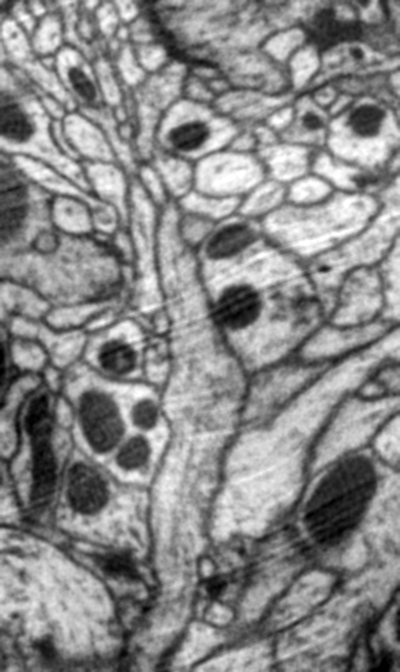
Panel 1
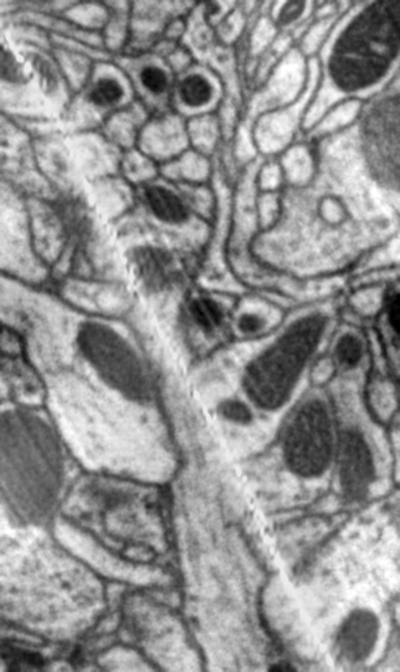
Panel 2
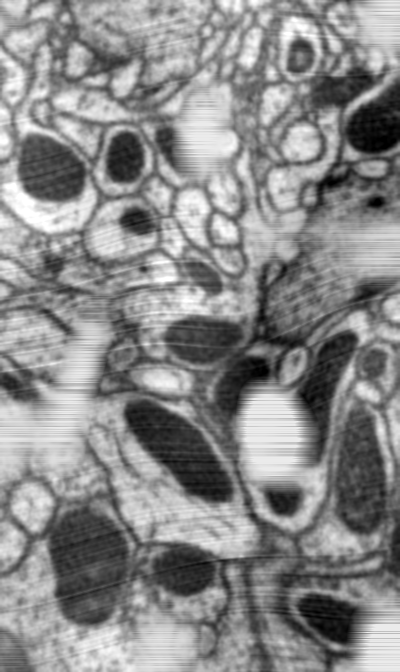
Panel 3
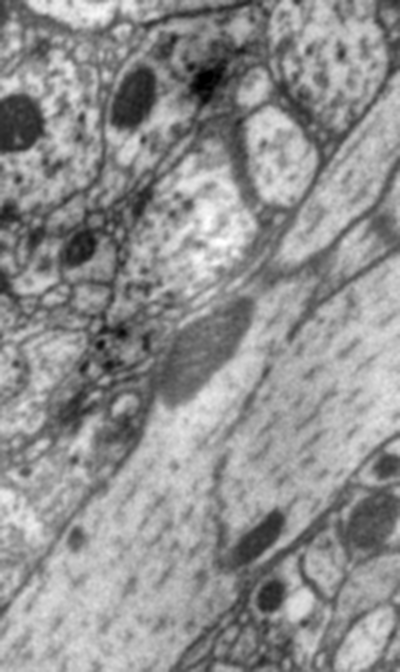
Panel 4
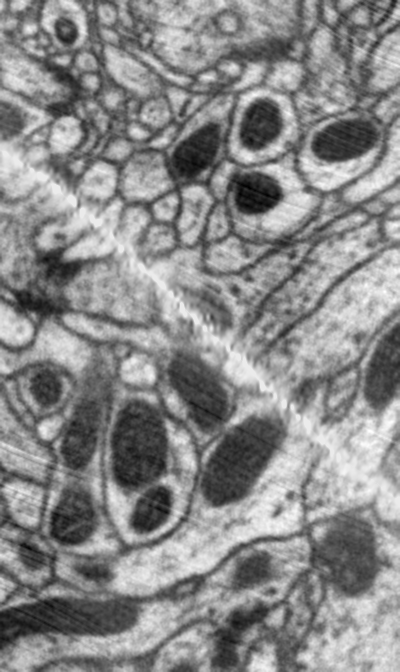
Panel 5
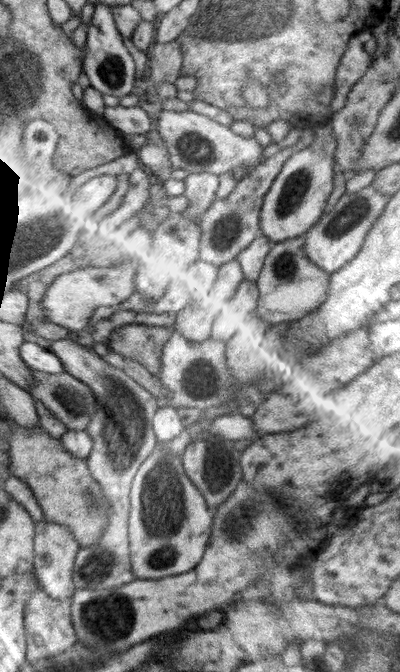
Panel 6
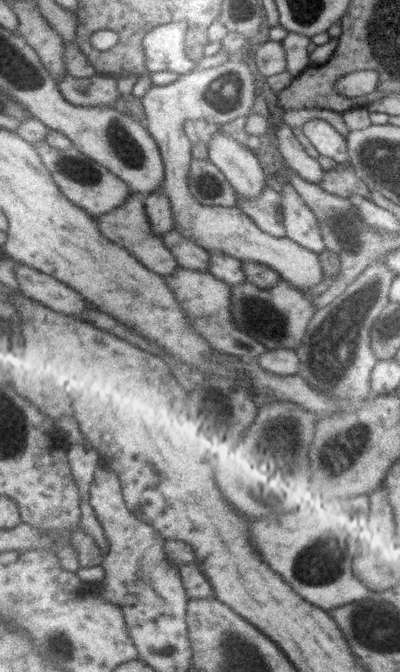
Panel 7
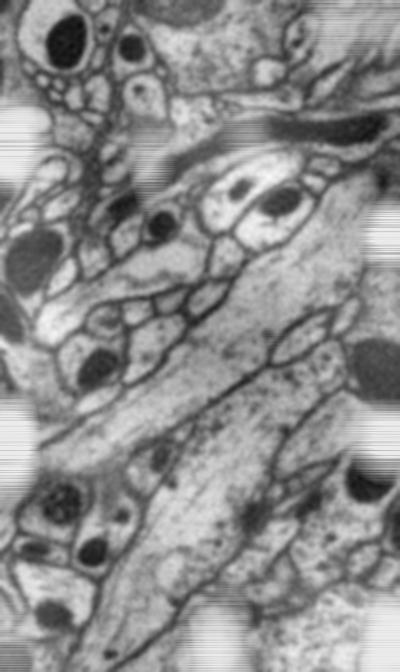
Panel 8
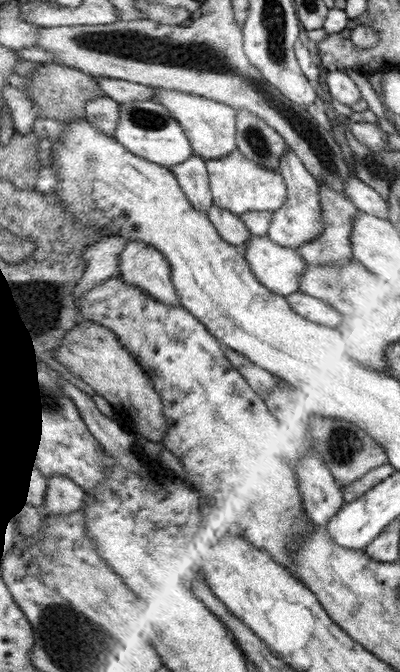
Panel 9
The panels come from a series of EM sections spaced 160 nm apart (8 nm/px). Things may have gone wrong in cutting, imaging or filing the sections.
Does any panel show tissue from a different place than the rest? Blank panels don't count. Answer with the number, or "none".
4

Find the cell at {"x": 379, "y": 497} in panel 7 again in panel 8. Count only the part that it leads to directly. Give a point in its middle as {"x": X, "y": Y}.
{"x": 1, "y": 576}

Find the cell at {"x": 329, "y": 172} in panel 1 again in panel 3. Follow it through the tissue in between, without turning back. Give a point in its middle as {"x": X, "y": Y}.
{"x": 126, "y": 160}

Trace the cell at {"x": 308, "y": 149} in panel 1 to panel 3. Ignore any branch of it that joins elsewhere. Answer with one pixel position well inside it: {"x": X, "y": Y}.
{"x": 160, "y": 196}

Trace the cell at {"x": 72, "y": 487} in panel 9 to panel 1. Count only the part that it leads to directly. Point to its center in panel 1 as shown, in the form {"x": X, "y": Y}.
{"x": 399, "y": 441}

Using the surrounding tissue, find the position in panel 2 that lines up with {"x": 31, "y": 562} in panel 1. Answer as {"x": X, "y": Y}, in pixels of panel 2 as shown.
{"x": 373, "y": 529}

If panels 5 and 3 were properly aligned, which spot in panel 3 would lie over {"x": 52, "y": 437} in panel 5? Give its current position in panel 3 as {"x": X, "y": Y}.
{"x": 378, "y": 398}

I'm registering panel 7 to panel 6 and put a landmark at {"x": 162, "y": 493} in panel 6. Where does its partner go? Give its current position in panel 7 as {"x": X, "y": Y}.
{"x": 280, "y": 433}

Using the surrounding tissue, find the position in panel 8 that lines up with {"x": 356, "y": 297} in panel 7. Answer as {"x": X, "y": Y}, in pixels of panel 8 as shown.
{"x": 24, "y": 335}

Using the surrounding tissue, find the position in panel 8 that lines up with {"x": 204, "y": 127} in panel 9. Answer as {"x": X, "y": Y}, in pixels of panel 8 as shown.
{"x": 215, "y": 213}

